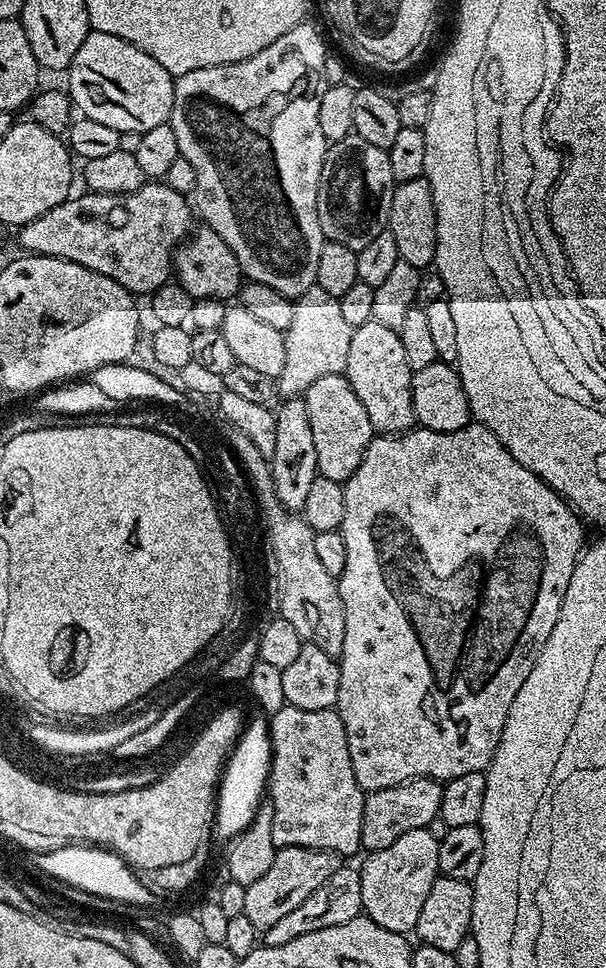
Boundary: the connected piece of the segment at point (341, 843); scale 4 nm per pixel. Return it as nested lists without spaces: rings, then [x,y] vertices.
[[[286,706],[271,713],[272,767],[267,783],[267,795],[274,806],[272,838],[277,849],[317,848],[335,852],[341,858],[361,851],[362,810],[365,791],[354,778],[354,766],[350,762],[350,750],[346,742],[346,730],[342,718],[331,708],[326,710],[302,710]]]

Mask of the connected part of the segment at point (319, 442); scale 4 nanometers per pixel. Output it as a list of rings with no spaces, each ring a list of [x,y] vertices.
[[[345,376],[318,378],[302,396],[306,414],[310,414],[310,430],[314,434],[316,471],[330,480],[346,482],[358,470],[374,435],[366,410],[354,394]]]

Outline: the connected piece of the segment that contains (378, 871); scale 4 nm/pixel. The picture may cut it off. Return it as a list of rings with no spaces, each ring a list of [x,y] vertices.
[[[419,828],[418,830],[406,830],[406,834],[394,838],[394,843],[391,846],[386,846],[386,850],[367,853],[363,857],[364,864],[359,865],[360,877],[362,878],[363,915],[378,922],[378,926],[382,926],[382,930],[411,933],[418,922],[418,914],[422,914],[426,894],[430,894],[430,886],[434,886],[437,876],[440,875],[438,870],[439,845],[440,842],[428,833],[427,828]]]

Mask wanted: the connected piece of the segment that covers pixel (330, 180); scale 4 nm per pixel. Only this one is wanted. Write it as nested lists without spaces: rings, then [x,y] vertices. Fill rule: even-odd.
[[[355,134],[329,143],[316,199],[318,222],[325,241],[341,243],[355,253],[363,250],[386,228],[393,187],[388,149],[371,145]]]

